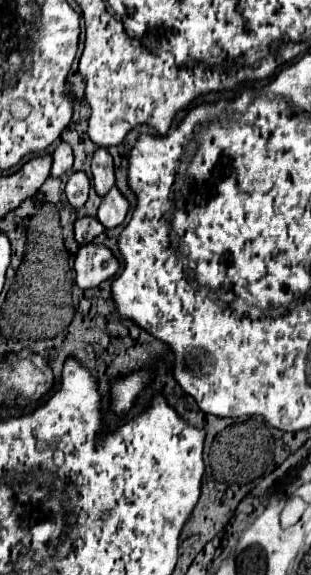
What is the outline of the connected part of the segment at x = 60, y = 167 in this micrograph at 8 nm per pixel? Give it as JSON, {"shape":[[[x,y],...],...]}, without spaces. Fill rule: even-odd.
{"shape":[[[61,142],[61,144],[53,150],[51,156],[53,156],[53,166],[51,166],[49,176],[51,176],[51,178],[61,178],[61,176],[69,174],[71,166],[73,166],[73,150],[71,150],[71,146],[67,146],[67,144]]]}

